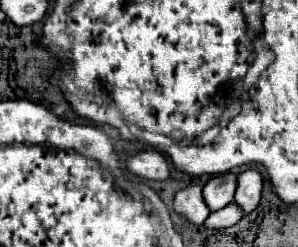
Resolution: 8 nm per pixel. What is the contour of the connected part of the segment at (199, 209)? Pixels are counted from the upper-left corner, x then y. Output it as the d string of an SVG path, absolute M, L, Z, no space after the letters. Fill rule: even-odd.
M191 184L185 190L177 192L175 200L173 200L173 208L181 218L185 218L187 222L191 222L195 226L203 224L205 218L209 216L209 208L203 202L201 186L197 186L197 184Z

